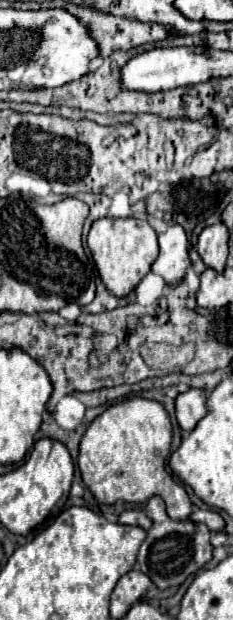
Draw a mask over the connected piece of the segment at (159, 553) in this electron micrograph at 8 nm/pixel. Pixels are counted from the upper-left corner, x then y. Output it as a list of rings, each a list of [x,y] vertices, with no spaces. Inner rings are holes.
[[[154,496],[144,506],[146,514],[152,518],[152,528],[138,552],[138,570],[146,574],[158,590],[166,590],[170,586],[180,586],[190,574],[198,572],[206,562],[212,558],[212,544],[210,544],[210,530],[204,524],[194,524],[190,520],[178,522],[166,514],[162,498]]]

